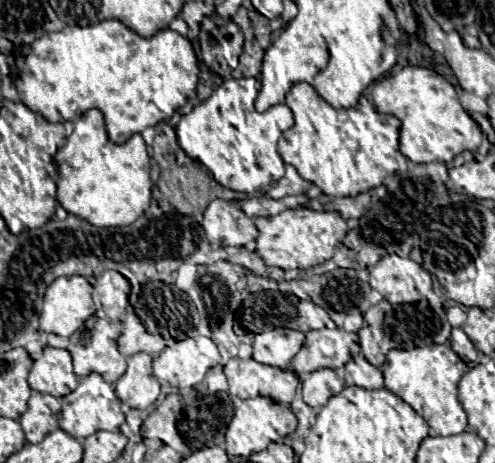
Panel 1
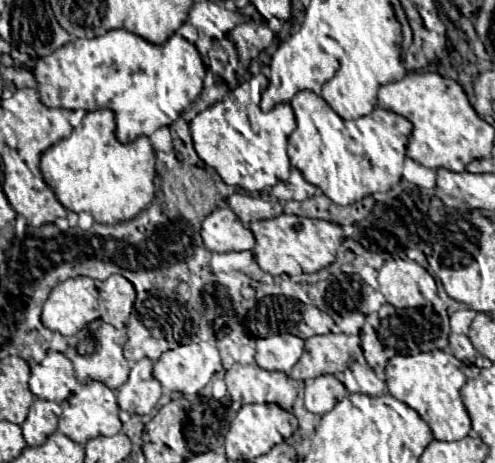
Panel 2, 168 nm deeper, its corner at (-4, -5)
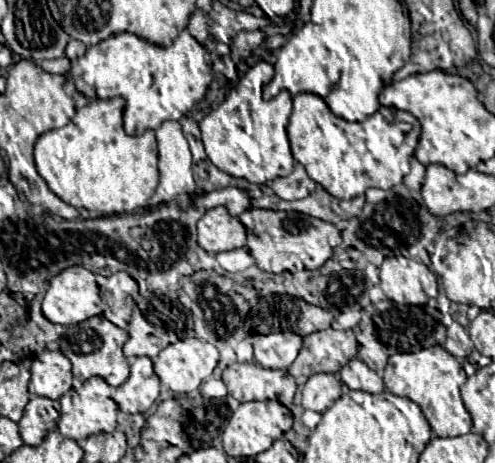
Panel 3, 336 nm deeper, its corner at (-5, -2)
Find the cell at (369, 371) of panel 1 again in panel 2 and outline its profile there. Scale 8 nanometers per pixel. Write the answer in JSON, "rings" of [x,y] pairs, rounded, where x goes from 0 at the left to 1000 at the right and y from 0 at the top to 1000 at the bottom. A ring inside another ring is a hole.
{"rings":[[[715,784],[703,793],[703,806],[711,806],[719,832],[723,832],[723,849],[739,849],[739,853],[776,853],[780,827],[772,819],[760,814],[760,806],[743,793],[743,788],[727,788]]]}

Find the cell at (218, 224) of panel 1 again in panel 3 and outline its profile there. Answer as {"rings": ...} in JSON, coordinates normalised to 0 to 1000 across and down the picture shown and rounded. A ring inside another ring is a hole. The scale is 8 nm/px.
{"rings":[[[451,445],[426,449],[410,462],[410,471],[398,479],[398,510],[402,531],[422,549],[491,536],[499,514],[495,488]]]}

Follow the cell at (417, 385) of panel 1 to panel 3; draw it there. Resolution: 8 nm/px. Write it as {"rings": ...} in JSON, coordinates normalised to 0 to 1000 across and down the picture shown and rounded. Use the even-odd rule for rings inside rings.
{"rings":[[[871,747],[834,765],[794,765],[782,782],[774,821],[786,847],[834,864],[855,886],[883,942],[935,942],[952,929],[952,898],[927,851],[927,834],[943,821],[943,812],[931,782],[899,752]]]}

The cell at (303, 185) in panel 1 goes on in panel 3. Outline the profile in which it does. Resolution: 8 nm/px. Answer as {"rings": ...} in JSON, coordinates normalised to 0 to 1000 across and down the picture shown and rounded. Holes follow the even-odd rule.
{"rings":[[[600,350],[592,371],[576,384],[556,384],[552,389],[552,415],[572,428],[572,432],[604,432],[616,428],[620,419],[628,419],[636,410],[636,393],[620,380],[616,363]]]}

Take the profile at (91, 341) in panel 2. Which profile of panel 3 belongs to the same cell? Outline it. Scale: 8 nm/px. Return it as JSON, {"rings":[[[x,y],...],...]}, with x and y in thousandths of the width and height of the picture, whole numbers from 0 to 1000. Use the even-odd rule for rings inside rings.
{"rings":[[[212,683],[176,687],[152,704],[139,704],[131,721],[119,730],[123,760],[143,778],[147,786],[147,812],[160,821],[176,821],[184,812],[208,816],[224,834],[240,834],[261,816],[261,786],[248,769],[248,743],[261,730],[257,713],[232,704]]]}

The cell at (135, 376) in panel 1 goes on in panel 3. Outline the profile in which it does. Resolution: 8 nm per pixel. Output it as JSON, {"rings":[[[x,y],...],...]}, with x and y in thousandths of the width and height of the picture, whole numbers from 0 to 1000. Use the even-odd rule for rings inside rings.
{"rings":[[[281,769],[265,782],[265,812],[232,838],[228,864],[257,894],[297,890],[321,855],[321,816],[309,803],[305,773]]]}

